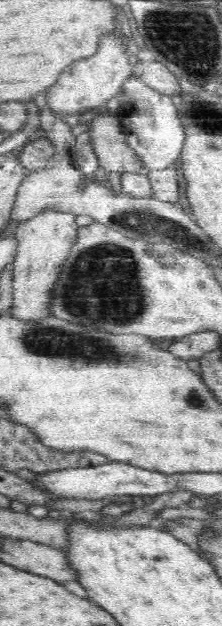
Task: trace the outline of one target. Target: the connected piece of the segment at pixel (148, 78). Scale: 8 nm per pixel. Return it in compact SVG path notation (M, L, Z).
M139 61L133 68L132 74L140 81L165 95L179 95L184 92L177 82L177 78L160 62Z

